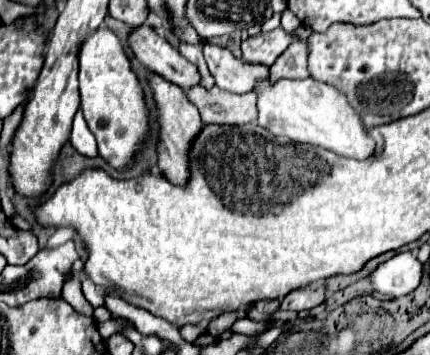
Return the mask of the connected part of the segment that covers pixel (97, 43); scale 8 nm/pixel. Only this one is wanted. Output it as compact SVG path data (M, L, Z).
M97 28L91 36L87 36L85 44L79 46L79 92L81 92L81 108L91 132L97 138L99 154L109 160L113 168L127 168L135 150L143 142L147 134L147 106L143 102L143 92L139 88L137 76L131 70L131 64L123 52L121 40L109 28Z

